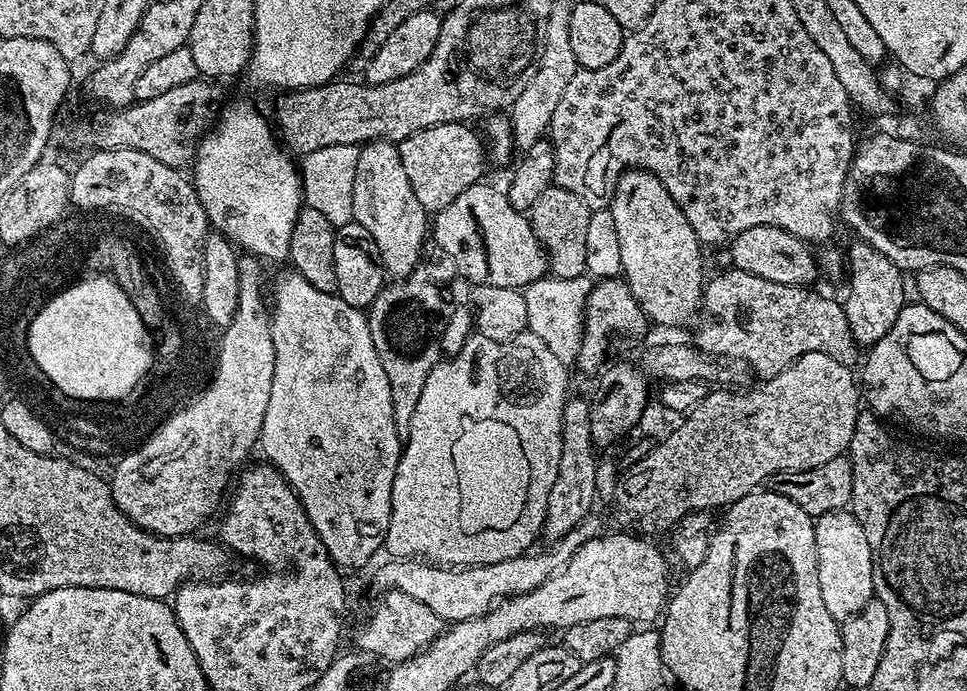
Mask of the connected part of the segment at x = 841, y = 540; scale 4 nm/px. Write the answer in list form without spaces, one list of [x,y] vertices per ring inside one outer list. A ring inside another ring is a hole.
[[[851,510],[827,512],[814,520],[814,542],[816,543],[816,557],[818,558],[818,587],[822,590],[822,602],[826,602],[826,610],[838,622],[858,614],[862,606],[866,606],[874,599],[874,578],[872,577],[872,551],[870,542],[866,542],[866,530],[858,522],[858,518]]]

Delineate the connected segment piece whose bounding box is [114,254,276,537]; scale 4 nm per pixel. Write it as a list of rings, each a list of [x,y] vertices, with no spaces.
[[[244,254],[239,257],[239,261],[238,310],[230,326],[223,329],[221,336],[224,337],[219,337],[218,351],[214,356],[214,371],[207,387],[191,402],[176,410],[159,433],[164,440],[180,440],[180,444],[176,444],[176,452],[172,452],[172,456],[164,456],[164,460],[156,460],[156,464],[140,464],[140,460],[144,460],[144,452],[148,452],[148,443],[145,442],[134,451],[124,453],[114,464],[122,466],[124,474],[120,478],[122,484],[118,484],[117,502],[126,508],[122,510],[122,514],[126,514],[126,518],[130,518],[130,522],[134,522],[144,532],[152,532],[156,536],[187,536],[195,533],[195,528],[219,506],[232,475],[234,480],[241,471],[240,463],[251,454],[252,448],[254,452],[257,447],[262,418],[266,418],[266,406],[270,406],[270,386],[274,382],[276,351],[270,304],[266,299],[266,280],[264,284],[264,272],[260,269],[261,261],[257,257]]]

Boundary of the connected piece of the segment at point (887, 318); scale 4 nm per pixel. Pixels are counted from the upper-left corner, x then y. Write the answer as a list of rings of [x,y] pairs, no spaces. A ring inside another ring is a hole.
[[[855,242],[846,252],[846,268],[848,264],[848,297],[842,303],[846,322],[850,322],[850,334],[854,334],[857,345],[871,346],[877,344],[898,322],[900,311],[906,303],[904,299],[905,273],[886,254],[874,250],[874,246],[863,242]]]

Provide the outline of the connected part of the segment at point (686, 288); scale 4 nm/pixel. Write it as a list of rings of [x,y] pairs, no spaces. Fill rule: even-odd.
[[[643,168],[625,170],[616,184],[612,195],[610,211],[614,218],[614,226],[618,230],[618,242],[622,249],[622,279],[640,303],[641,310],[653,325],[656,324],[688,324],[693,323],[702,303],[702,289],[706,283],[704,276],[704,256],[702,245],[690,222],[686,222],[686,214],[674,202],[674,198],[662,186],[662,182],[654,174],[645,172]]]

